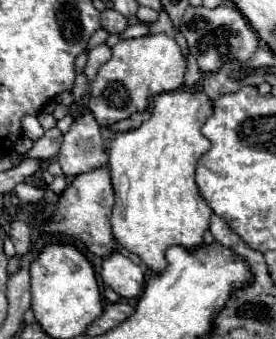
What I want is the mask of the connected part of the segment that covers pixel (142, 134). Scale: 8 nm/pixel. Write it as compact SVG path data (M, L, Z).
M165 92L155 96L151 118L145 124L137 130L119 132L109 146L109 170L115 190L113 238L157 274L165 270L165 250L169 246L179 244L197 250L209 228L211 208L195 184L195 166L211 148L201 134L201 124L211 112L213 106L203 92Z

